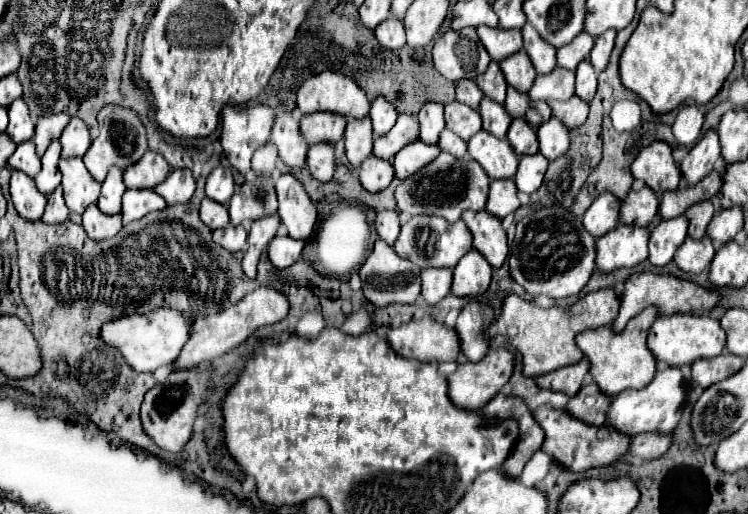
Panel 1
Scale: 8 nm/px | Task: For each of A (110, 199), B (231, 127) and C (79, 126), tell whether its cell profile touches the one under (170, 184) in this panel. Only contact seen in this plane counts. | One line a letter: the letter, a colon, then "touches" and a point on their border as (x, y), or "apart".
A: apart
B: apart
C: apart

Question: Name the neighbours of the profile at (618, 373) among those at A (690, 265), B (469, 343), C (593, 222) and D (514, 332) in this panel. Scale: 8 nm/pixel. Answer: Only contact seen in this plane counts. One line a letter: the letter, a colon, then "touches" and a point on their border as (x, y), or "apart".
A: apart
B: apart
C: apart
D: touches (578, 346)

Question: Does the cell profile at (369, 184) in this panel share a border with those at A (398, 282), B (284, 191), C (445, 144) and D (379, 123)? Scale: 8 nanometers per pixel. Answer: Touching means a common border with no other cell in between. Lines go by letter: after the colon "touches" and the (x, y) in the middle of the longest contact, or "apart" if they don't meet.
A: apart
B: apart
C: apart
D: apart

